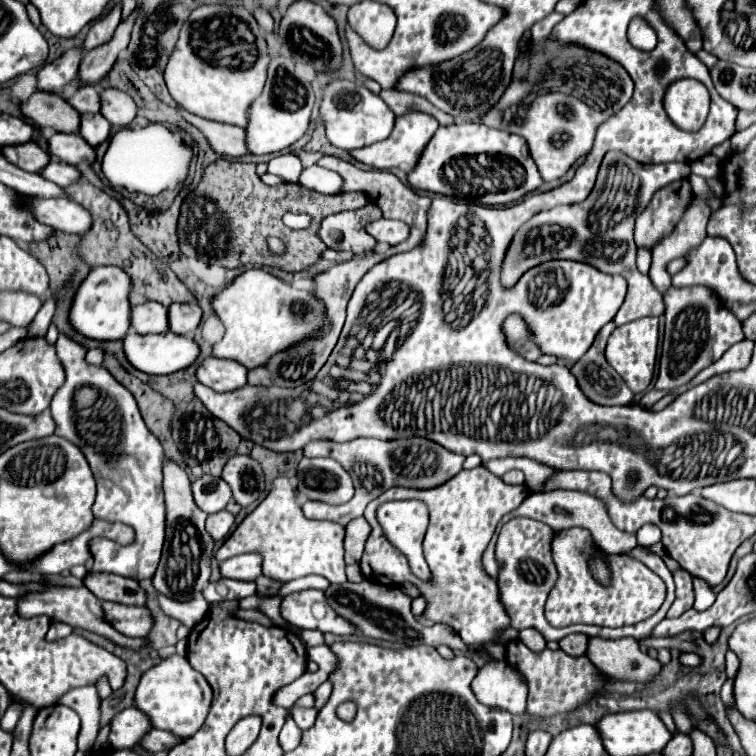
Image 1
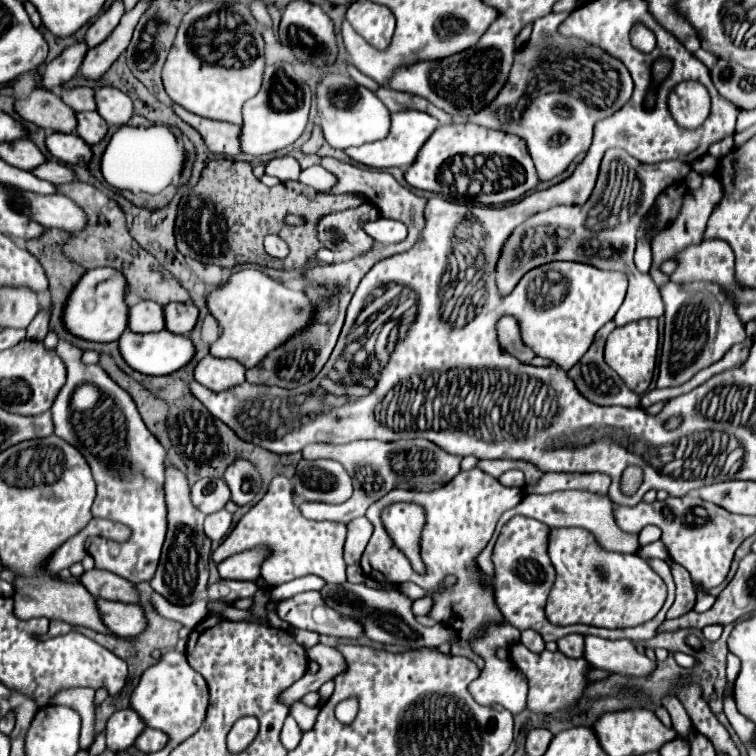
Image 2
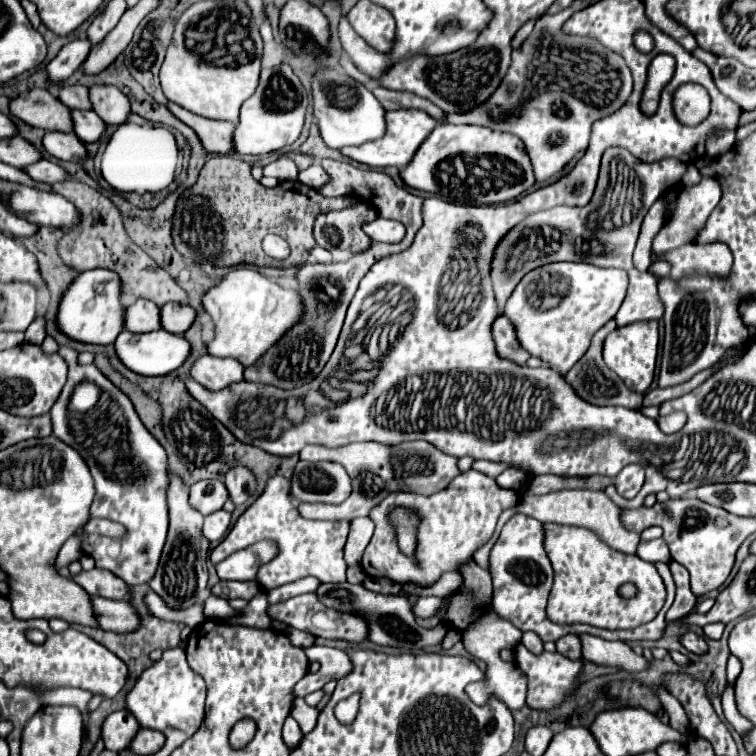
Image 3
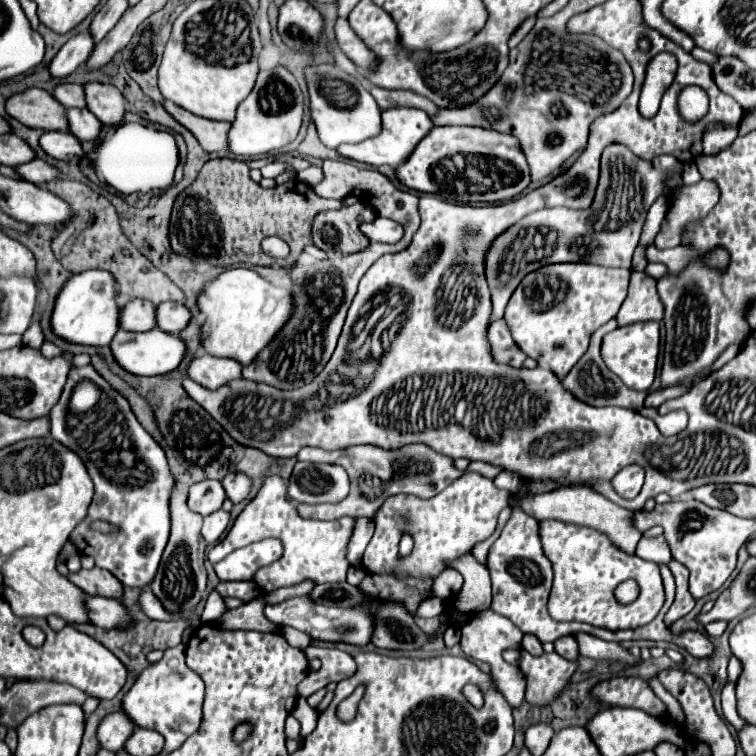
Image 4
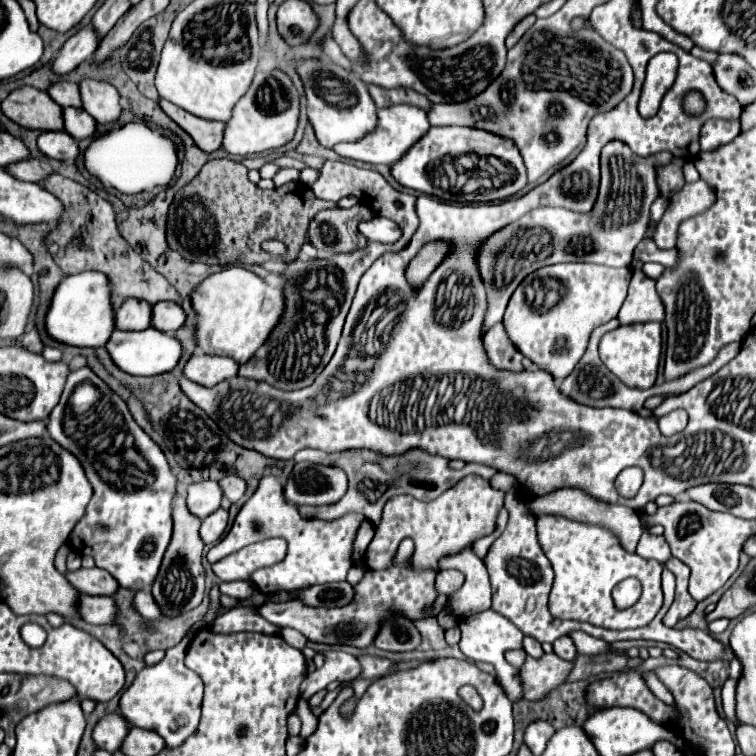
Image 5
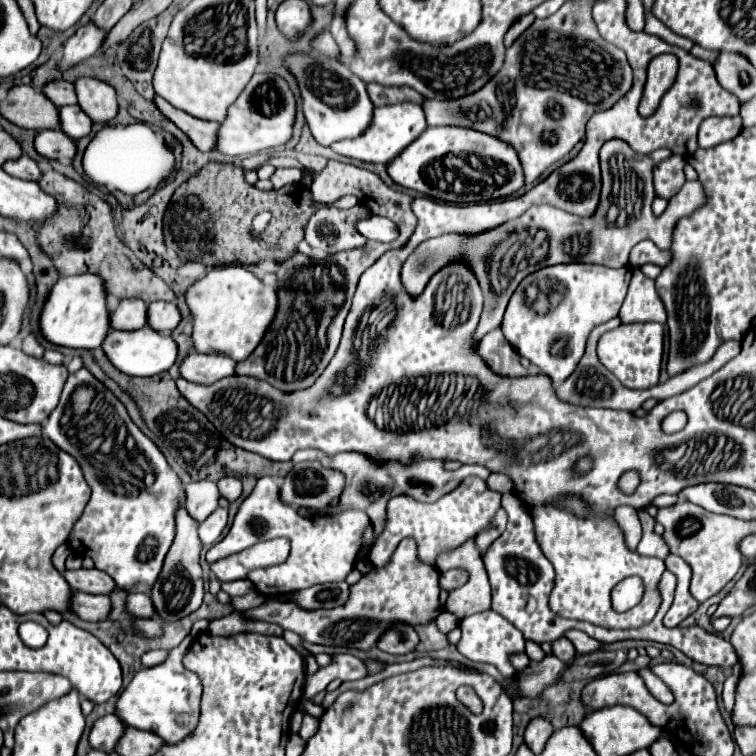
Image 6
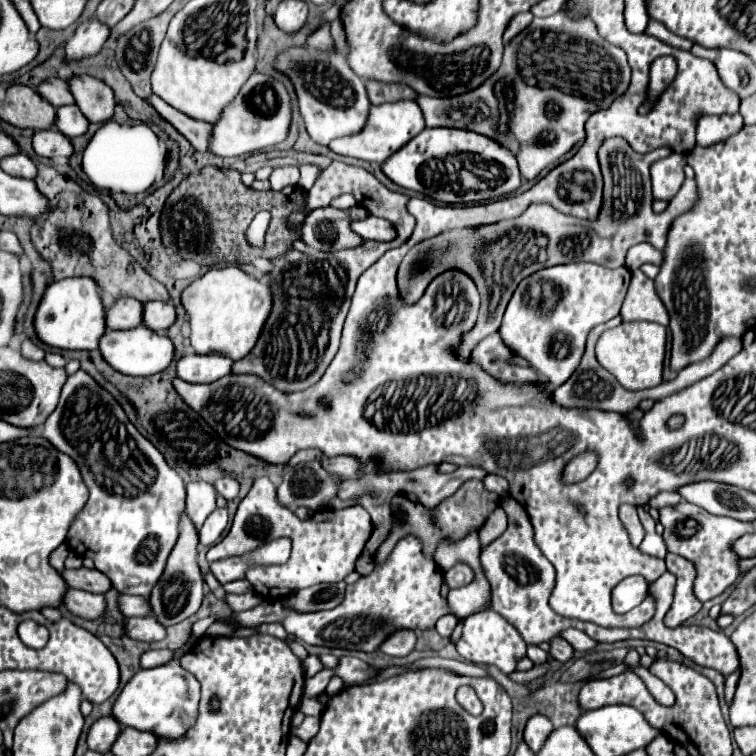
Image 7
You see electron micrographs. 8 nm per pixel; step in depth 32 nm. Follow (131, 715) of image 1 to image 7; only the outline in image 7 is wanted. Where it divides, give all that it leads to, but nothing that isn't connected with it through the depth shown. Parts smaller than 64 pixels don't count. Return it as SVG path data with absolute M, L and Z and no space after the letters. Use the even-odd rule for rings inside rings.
M104 716L96 720L88 732L88 748L96 752L110 752L112 744L116 742L116 736L120 736L120 722L114 716Z

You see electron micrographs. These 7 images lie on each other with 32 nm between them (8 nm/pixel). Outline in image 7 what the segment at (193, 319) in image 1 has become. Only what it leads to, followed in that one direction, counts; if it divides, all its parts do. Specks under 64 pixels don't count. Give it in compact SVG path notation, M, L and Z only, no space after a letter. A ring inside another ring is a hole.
M146 302L144 304L144 324L158 334L166 334L166 330L176 322L176 308L172 302Z

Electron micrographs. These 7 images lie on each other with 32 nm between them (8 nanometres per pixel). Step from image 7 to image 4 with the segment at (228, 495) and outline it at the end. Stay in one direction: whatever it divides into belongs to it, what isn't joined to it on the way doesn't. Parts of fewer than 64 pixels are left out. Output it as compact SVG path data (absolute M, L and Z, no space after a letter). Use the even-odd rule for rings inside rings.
M230 472L230 474L226 474L226 478L222 480L222 486L224 486L228 498L230 498L234 504L238 504L238 502L242 502L242 500L250 494L250 490L252 490L252 480L250 480L250 476L244 476L244 472Z

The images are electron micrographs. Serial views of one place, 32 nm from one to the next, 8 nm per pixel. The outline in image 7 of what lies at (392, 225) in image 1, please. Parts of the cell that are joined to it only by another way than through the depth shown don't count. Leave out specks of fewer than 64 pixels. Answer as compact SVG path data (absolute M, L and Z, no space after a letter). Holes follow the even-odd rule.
M368 216L364 220L352 222L352 230L360 234L364 240L378 240L378 242L388 242L396 238L396 230L388 220L378 218L378 216Z

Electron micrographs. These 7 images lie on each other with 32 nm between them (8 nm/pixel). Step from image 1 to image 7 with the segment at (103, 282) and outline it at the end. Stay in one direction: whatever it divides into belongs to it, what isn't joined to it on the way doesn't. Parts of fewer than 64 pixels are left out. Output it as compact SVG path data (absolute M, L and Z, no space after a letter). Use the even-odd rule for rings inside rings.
M66 278L54 282L42 296L38 306L34 326L38 338L54 348L66 350L96 350L100 344L100 336L106 332L104 322L104 304L100 298L100 288L92 278Z

